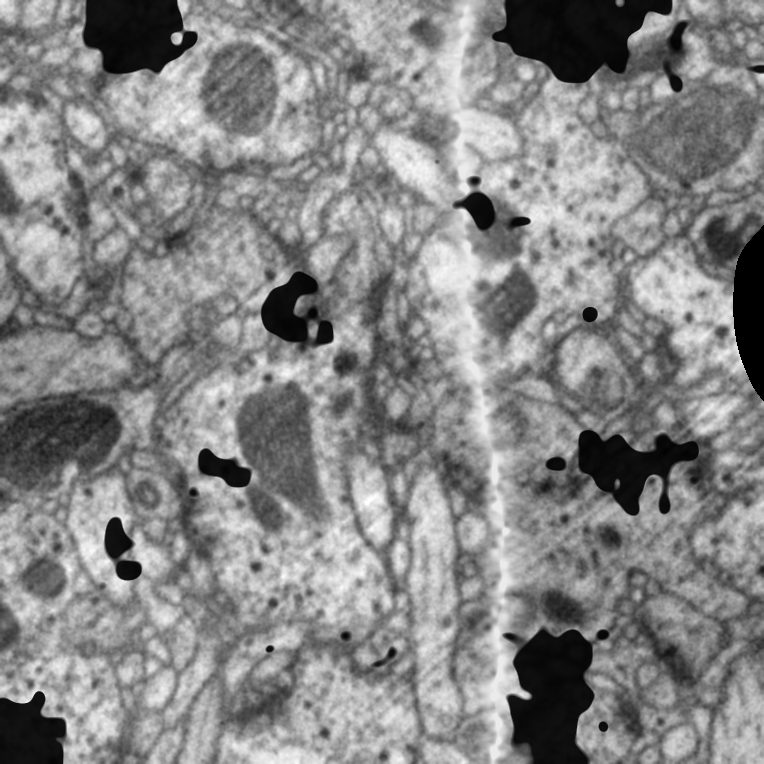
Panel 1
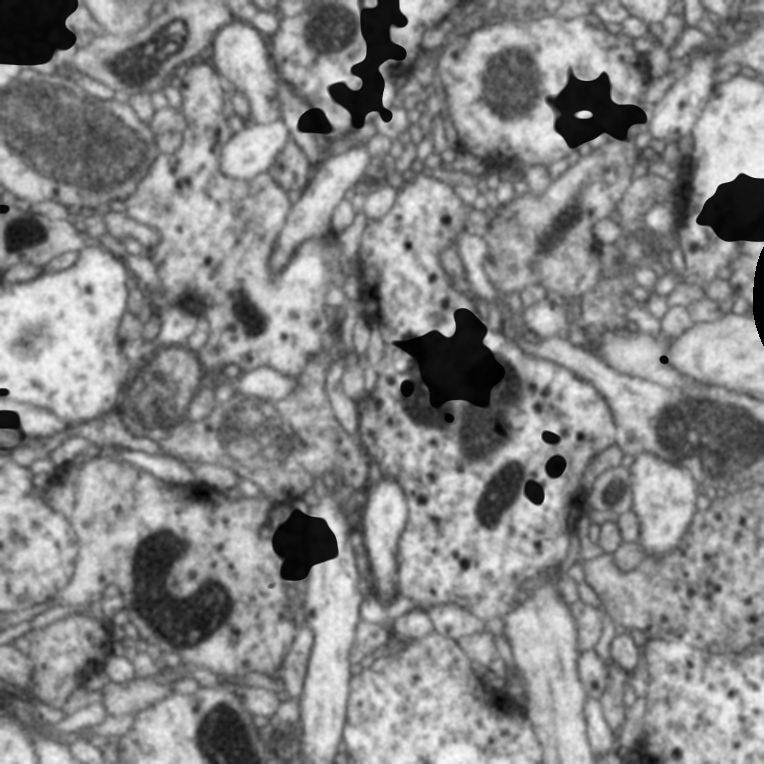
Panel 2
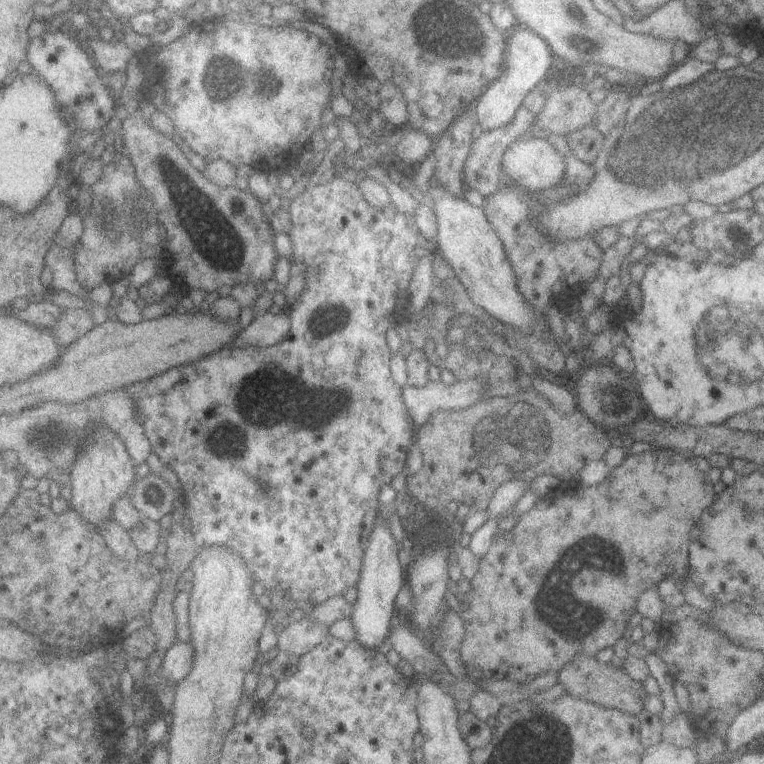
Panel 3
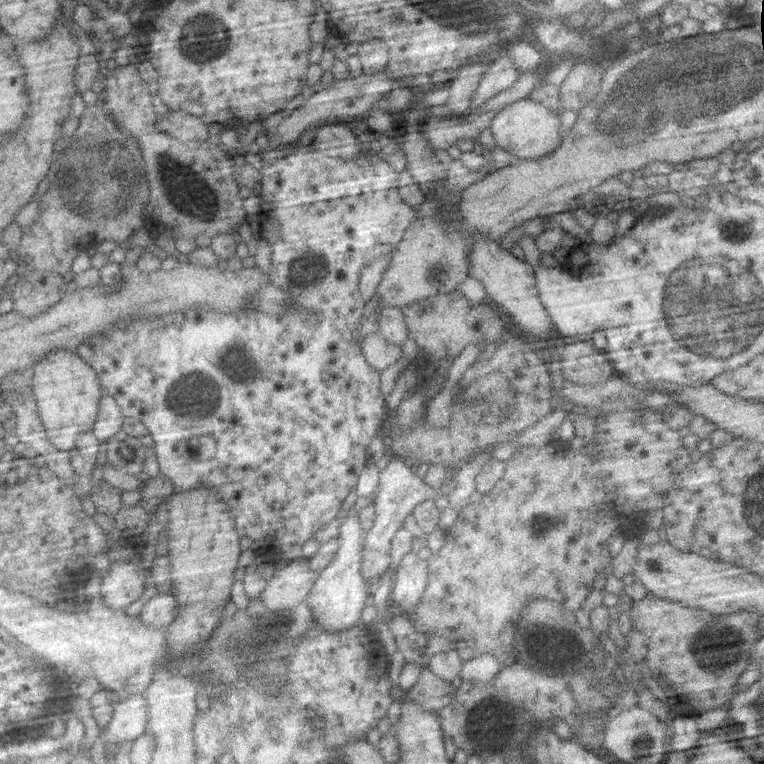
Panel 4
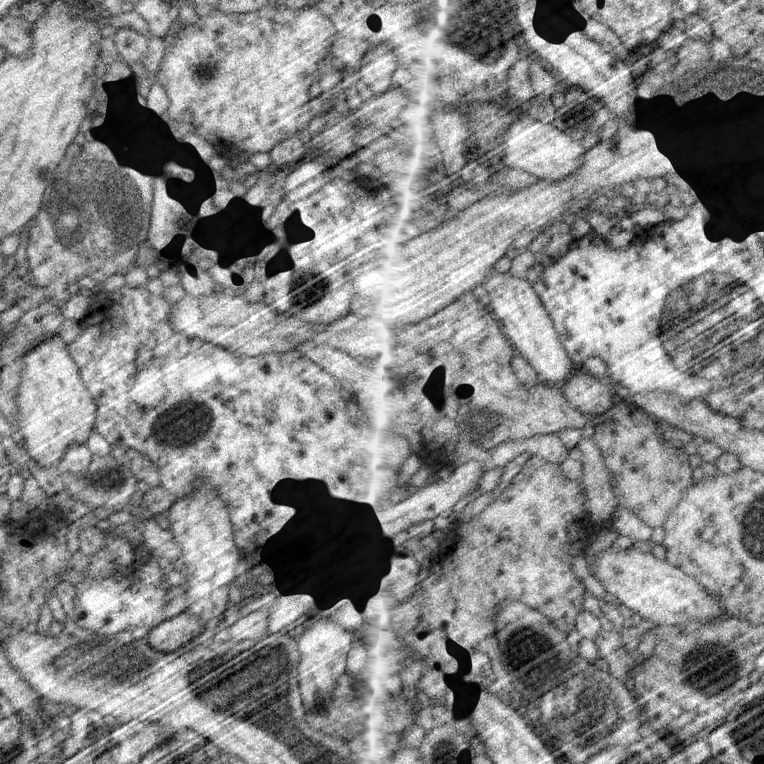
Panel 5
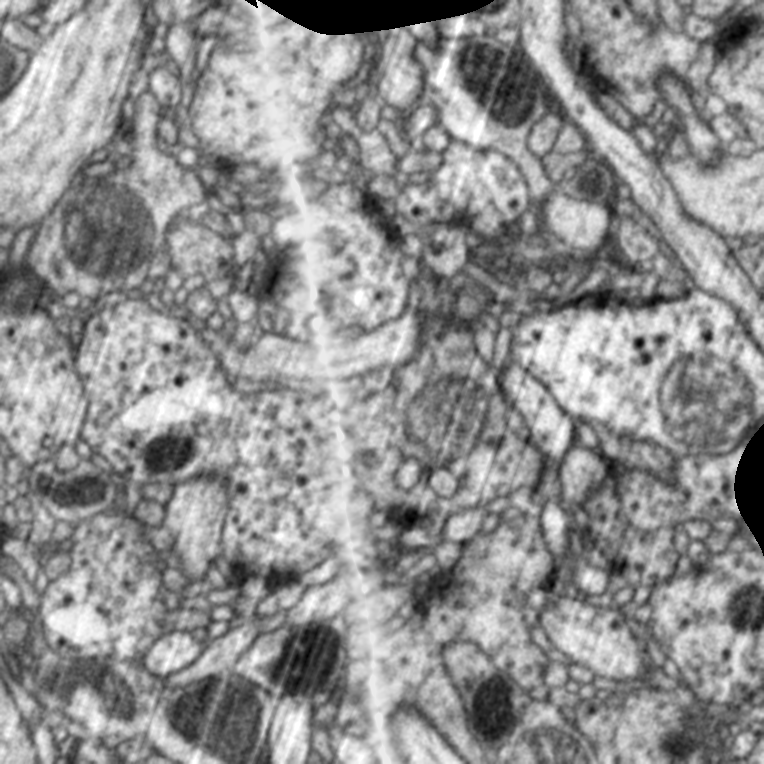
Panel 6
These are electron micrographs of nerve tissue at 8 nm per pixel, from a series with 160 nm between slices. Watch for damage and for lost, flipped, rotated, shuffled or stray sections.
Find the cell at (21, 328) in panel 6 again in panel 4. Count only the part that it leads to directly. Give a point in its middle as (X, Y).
(68, 396)

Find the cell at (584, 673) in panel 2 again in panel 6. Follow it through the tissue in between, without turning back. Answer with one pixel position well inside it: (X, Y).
(176, 651)

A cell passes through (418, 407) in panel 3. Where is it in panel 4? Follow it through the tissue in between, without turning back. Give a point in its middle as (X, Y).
(379, 355)

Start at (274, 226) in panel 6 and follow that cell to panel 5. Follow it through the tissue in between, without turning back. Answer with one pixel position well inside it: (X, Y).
(308, 177)

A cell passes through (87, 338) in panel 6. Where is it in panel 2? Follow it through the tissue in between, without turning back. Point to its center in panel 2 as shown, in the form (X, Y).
(490, 445)

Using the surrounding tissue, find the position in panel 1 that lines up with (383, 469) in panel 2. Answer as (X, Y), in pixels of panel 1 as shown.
(380, 477)

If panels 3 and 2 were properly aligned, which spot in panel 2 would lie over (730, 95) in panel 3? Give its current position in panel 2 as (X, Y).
(33, 95)

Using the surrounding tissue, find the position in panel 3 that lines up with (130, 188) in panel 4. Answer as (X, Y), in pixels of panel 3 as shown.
(157, 229)

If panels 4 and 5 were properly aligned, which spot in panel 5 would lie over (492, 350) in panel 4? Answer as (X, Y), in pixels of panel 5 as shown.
(489, 366)

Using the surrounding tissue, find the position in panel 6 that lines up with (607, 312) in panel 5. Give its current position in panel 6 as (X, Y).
(602, 377)

